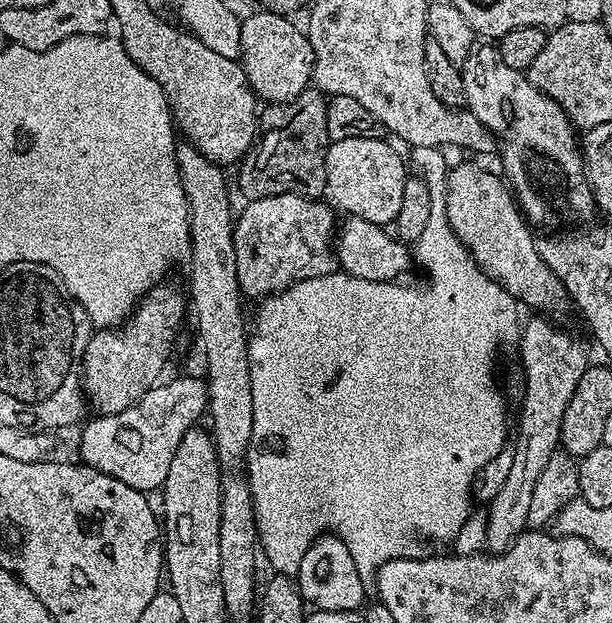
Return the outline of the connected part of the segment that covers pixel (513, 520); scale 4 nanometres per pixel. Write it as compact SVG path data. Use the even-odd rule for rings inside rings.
M535 316L531 323L522 327L521 333L517 339L519 345L519 354L523 357L523 374L527 379L523 382L523 407L519 410L519 427L514 427L513 430L513 445L515 451L513 452L513 464L509 468L509 476L505 479L505 485L497 492L497 496L493 496L493 500L486 507L487 510L487 546L486 549L491 552L502 552L509 549L516 540L519 539L520 534L528 529L527 517L529 516L529 503L533 500L533 488L537 485L537 476L541 476L541 471L544 470L545 464L549 460L549 456L553 456L555 450L560 449L559 436L561 434L561 420L565 416L565 408L569 408L569 400L573 400L573 392L577 392L577 380L581 380L581 376L585 376L589 359L587 359L587 350L574 338L571 334L566 334L563 330L558 330L551 322L546 322L546 317Z

